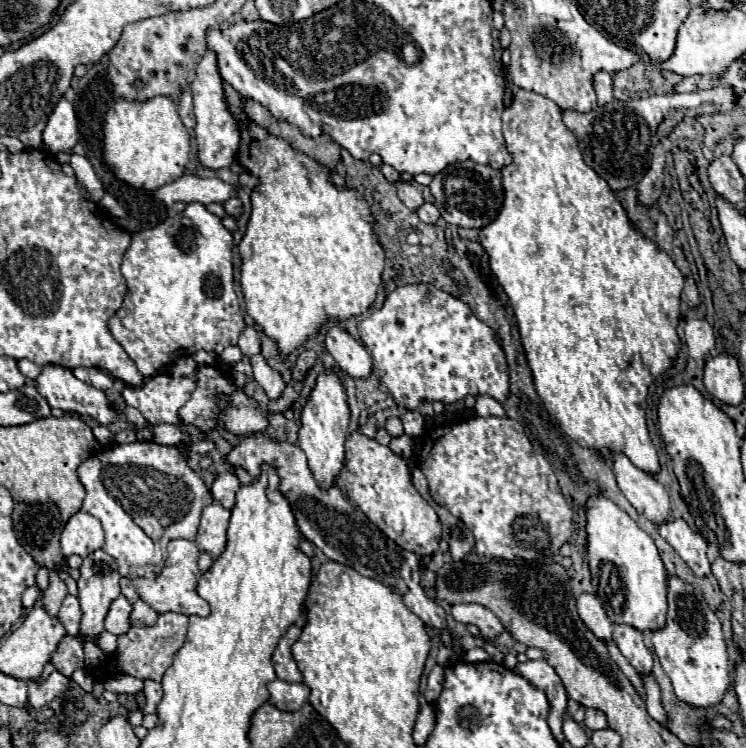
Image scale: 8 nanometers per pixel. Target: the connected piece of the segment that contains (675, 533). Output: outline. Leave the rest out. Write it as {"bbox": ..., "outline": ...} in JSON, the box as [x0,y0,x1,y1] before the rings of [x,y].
{"bbox":[658,519,710,577],"outline":[[[674,519],[664,523],[664,527],[658,527],[660,535],[672,545],[672,549],[684,559],[684,563],[694,571],[696,577],[708,577],[710,563],[706,557],[708,545],[706,541],[696,535],[684,519]]]}

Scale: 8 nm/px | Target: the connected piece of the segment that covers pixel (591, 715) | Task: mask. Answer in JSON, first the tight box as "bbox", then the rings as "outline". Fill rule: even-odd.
{"bbox":[584,709,608,731],"outline":[[[586,709],[586,717],[584,717],[584,727],[590,729],[590,731],[596,731],[596,729],[606,729],[608,723],[606,723],[606,715],[598,709]]]}

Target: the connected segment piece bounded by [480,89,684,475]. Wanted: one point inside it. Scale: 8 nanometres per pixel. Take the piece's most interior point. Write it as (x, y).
(597, 305)

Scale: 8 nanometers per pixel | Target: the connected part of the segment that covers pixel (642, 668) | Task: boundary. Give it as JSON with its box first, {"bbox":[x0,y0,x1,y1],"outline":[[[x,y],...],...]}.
{"bbox":[612,625,654,677],"outline":[[[616,625],[612,639],[640,677],[646,677],[652,673],[654,661],[652,661],[652,655],[648,653],[648,649],[644,645],[640,631],[632,631],[632,627]]]}

